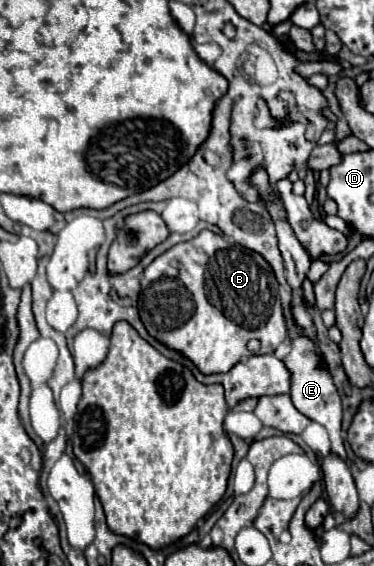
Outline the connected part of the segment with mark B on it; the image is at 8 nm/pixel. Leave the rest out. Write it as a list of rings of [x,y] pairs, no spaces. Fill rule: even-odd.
[[[211,230],[175,244],[145,268],[139,316],[157,342],[181,352],[203,374],[229,372],[243,356],[251,354],[247,342],[253,338],[261,342],[261,354],[273,354],[287,338],[271,266],[257,252],[229,244]]]

